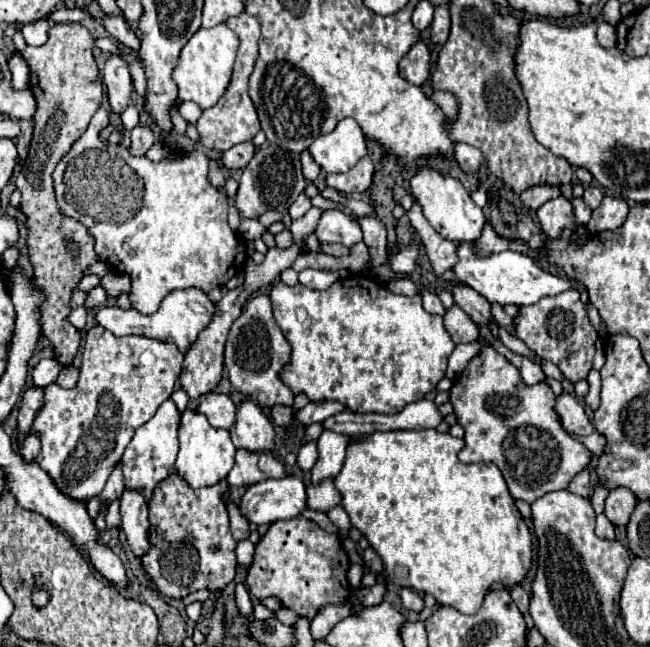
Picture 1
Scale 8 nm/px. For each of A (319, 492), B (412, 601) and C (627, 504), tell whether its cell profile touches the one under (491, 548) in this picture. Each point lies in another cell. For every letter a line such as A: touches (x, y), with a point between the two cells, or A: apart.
A: touches (337, 490)
B: touches (412, 589)
C: apart

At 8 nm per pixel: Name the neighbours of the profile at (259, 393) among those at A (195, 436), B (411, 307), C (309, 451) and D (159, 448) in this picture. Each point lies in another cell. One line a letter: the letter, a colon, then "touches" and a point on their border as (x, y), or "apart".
A: apart
B: touches (287, 342)
C: apart
D: apart

